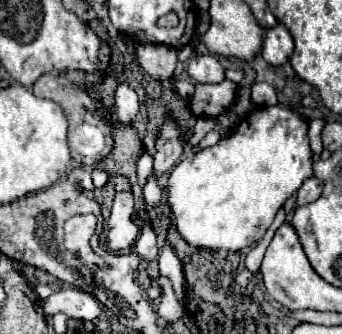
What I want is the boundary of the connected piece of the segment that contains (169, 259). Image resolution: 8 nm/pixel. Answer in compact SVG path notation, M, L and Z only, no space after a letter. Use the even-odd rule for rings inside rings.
M167 239L163 241L161 253L159 253L159 271L161 271L161 275L171 279L175 293L177 293L177 299L179 299L179 303L183 303L183 297L185 297L185 291L187 291L183 267L181 267L181 261L179 261L175 249L171 247L171 243Z

